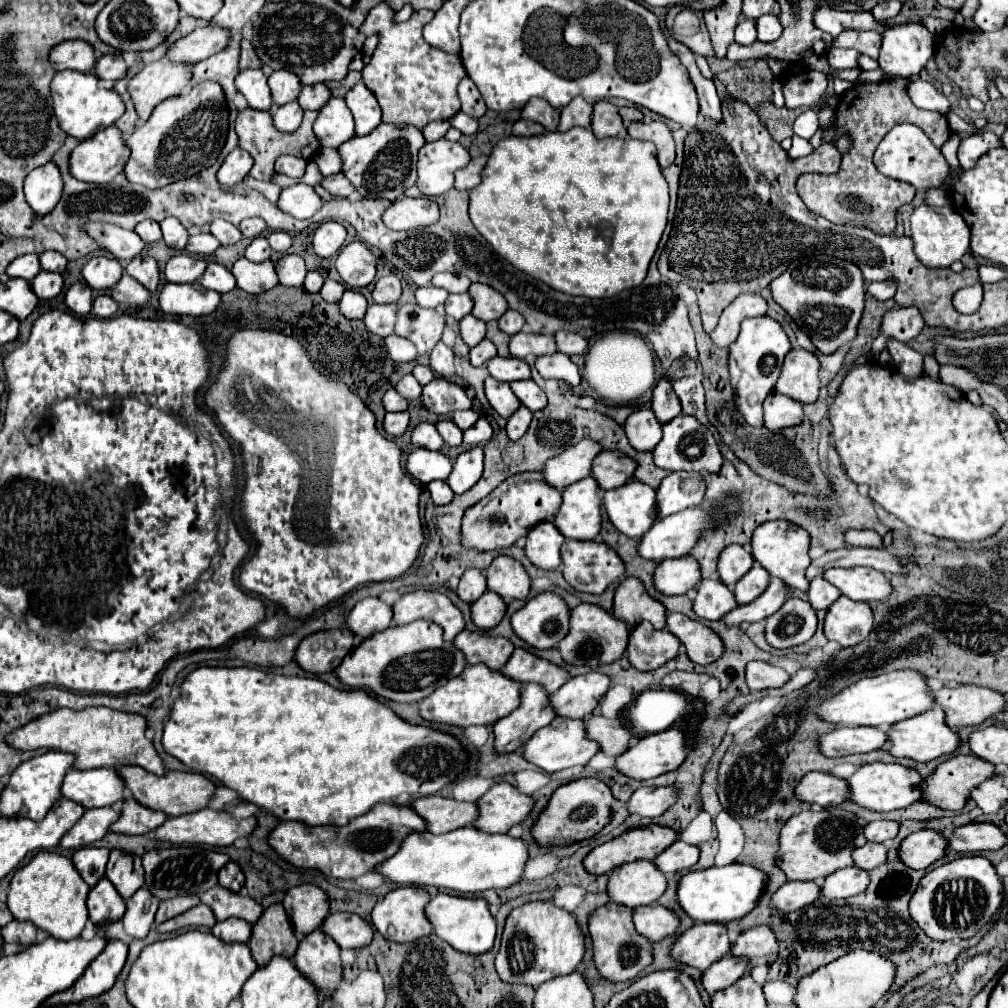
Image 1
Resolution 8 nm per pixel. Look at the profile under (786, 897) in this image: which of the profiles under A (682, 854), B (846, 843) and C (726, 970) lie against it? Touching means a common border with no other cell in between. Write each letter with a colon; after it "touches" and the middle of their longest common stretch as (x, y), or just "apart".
A: apart
B: touches (803, 880)
C: apart

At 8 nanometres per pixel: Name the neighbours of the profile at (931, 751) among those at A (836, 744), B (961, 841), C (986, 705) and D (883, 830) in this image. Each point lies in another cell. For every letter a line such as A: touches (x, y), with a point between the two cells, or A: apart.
A: touches (886, 738)
B: apart
C: touches (943, 717)
D: apart

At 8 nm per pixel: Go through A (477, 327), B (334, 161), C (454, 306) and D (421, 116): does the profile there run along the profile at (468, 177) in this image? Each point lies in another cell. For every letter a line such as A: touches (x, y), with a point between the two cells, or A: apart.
A: apart
B: apart
C: apart
D: apart

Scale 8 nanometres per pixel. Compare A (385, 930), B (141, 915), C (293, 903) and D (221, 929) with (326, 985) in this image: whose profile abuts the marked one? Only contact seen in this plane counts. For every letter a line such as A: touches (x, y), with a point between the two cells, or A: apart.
A: apart
B: apart
C: touches (310, 933)
D: apart

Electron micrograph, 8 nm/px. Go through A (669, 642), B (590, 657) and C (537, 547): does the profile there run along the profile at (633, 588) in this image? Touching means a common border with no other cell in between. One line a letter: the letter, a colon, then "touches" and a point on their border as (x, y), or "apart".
A: touches (651, 625)
B: touches (621, 620)
C: apart

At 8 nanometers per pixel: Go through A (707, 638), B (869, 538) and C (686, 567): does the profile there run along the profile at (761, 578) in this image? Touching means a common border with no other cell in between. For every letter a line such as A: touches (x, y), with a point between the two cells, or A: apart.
A: apart
B: apart
C: apart

